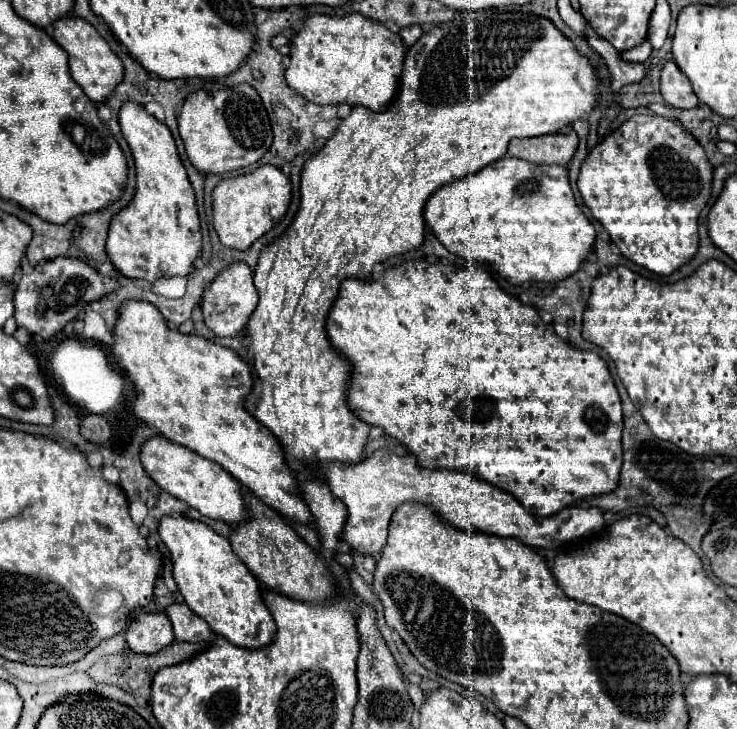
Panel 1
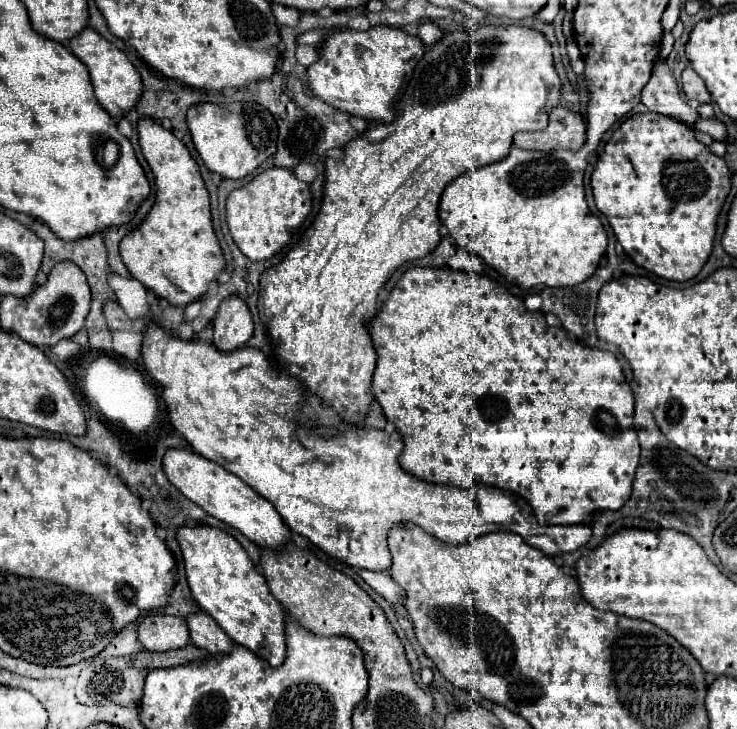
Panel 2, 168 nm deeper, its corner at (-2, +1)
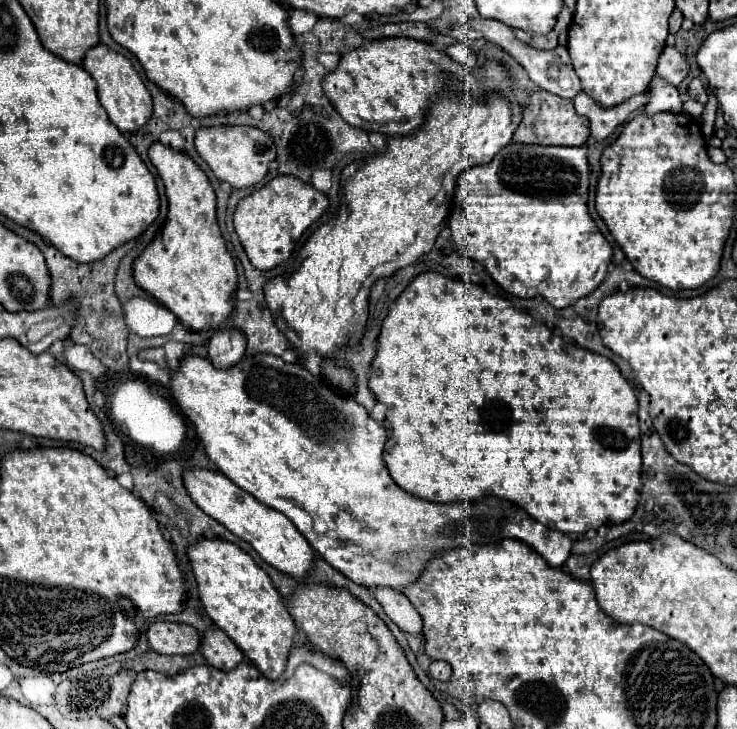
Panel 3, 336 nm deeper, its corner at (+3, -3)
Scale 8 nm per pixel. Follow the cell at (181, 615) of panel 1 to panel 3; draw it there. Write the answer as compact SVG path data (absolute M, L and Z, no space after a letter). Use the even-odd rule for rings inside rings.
M212 625L202 637L202 655L206 657L210 667L216 669L234 669L244 661L244 653L234 645L234 641L216 625ZM224 665L224 667L222 667Z

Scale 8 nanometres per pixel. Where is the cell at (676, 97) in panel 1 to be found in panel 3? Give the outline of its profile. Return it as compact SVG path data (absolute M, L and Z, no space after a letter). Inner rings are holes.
M698 77L690 81L690 85L688 85L688 95L690 95L692 99L700 101L700 103L706 103L706 101L708 101L708 91L706 91L704 83L702 83Z

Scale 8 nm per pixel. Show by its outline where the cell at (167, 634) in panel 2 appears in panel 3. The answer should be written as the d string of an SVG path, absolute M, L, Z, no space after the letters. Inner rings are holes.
M152 623L148 629L148 643L156 653L190 655L200 649L202 635L184 623Z

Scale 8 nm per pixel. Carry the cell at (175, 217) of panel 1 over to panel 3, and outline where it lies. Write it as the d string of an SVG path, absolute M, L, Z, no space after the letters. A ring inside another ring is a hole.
M154 143L148 151L168 197L168 221L162 233L134 261L136 285L168 307L184 327L218 329L234 311L238 273L216 221L216 193L206 173L182 151Z

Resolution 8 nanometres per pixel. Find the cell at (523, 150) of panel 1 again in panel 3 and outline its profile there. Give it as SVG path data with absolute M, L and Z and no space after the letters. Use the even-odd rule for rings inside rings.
M536 91L528 95L528 101L522 111L520 127L514 131L514 141L518 143L538 143L538 145L568 145L580 147L590 137L590 121L574 113L570 99L554 97L548 91Z

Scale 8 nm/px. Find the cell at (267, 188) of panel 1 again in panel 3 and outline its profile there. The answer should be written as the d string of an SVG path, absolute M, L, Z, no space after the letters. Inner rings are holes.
M278 175L238 203L234 213L234 229L250 257L250 263L260 271L268 271L290 259L296 241L328 209L330 201L322 191L300 181L298 177Z

